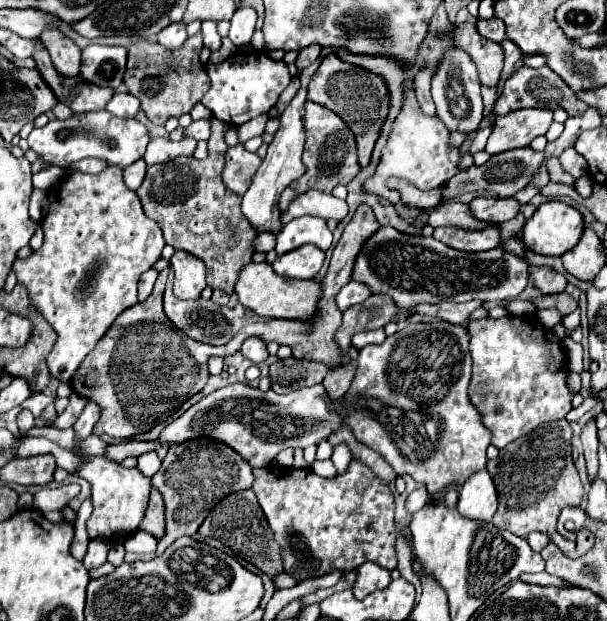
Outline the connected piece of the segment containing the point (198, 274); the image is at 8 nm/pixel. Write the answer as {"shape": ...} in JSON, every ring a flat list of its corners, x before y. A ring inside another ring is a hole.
{"shape":[[178,250,170,258,170,266,176,274,174,278,174,296,182,300,200,298,202,290,206,288,206,266,200,258]]}

